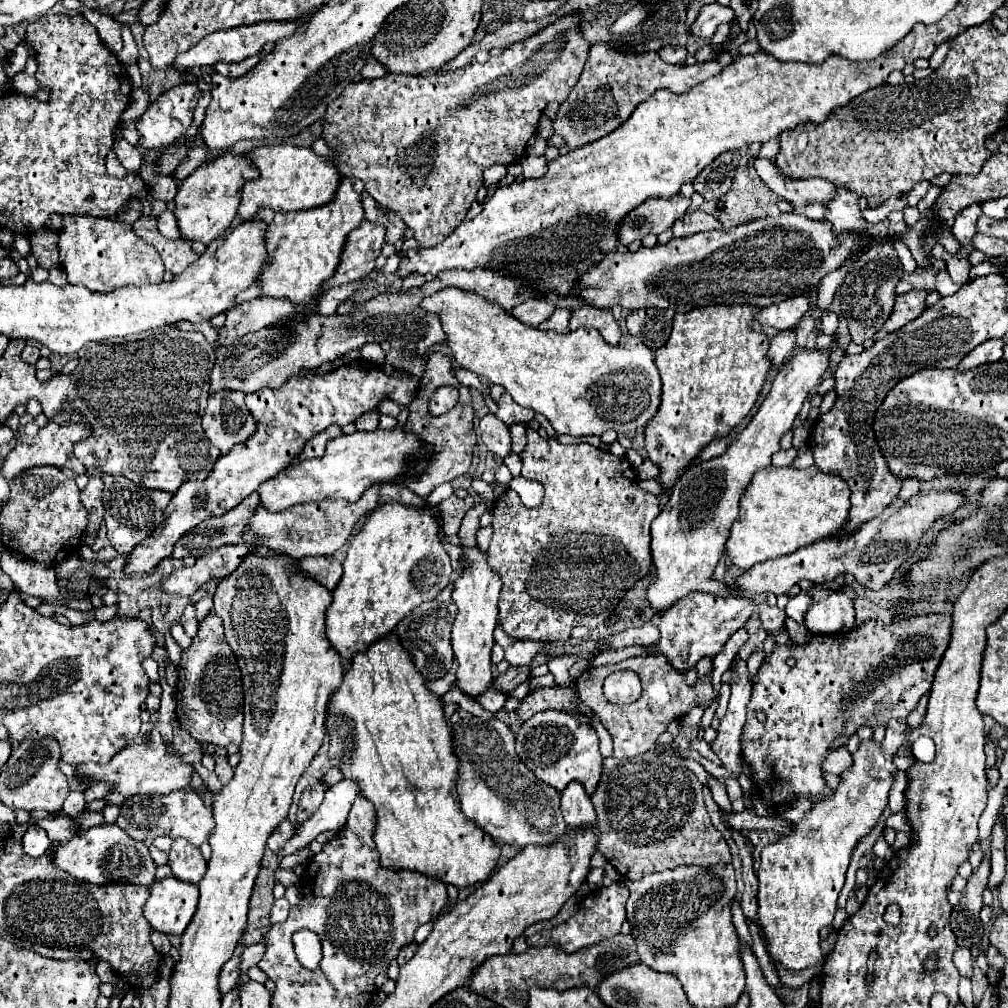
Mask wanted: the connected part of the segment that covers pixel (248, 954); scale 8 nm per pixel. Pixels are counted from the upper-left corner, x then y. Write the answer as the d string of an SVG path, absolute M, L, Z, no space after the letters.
M260 938L260 942L258 944L254 944L254 946L248 946L244 952L242 952L242 976L240 976L240 982L242 980L248 980L248 968L250 966L256 966L260 960L262 960L262 956L264 956L264 946L266 946L266 940L264 938Z

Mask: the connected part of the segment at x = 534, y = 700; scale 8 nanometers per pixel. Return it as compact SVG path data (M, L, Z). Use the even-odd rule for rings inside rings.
M540 688L534 694L526 696L518 708L518 716L522 720L532 718L536 712L542 710L562 710L562 708L572 708L576 710L578 704L578 694L574 692L574 688Z

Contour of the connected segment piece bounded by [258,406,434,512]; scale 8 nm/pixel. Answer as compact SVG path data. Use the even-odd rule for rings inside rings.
M407 406L400 407L396 428L378 428L372 432L356 430L354 434L342 434L328 442L322 458L304 460L280 472L278 476L274 476L274 480L266 480L266 484L260 484L258 492L262 496L262 504L266 504L270 512L282 512L292 504L316 502L324 498L342 498L346 502L356 502L370 488L370 484L400 484L400 480L404 482L408 476L420 476L426 470L434 450L428 448L416 434L404 432L409 412Z

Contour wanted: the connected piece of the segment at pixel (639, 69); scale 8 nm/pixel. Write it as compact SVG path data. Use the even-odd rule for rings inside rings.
M594 44L590 46L590 54L578 84L572 88L570 96L566 98L566 102L562 102L558 110L558 116L554 120L554 130L556 134L564 136L566 146L570 146L572 150L580 148L584 144L590 144L610 134L620 124L624 124L628 116L636 110L636 106L644 102L648 96L652 96L656 90L664 88L674 94L688 92L690 88L698 86L702 80L718 74L730 62L732 62L730 52L724 52L716 60L708 60L704 64L672 66L662 62L656 52L624 56L612 50L608 44Z

